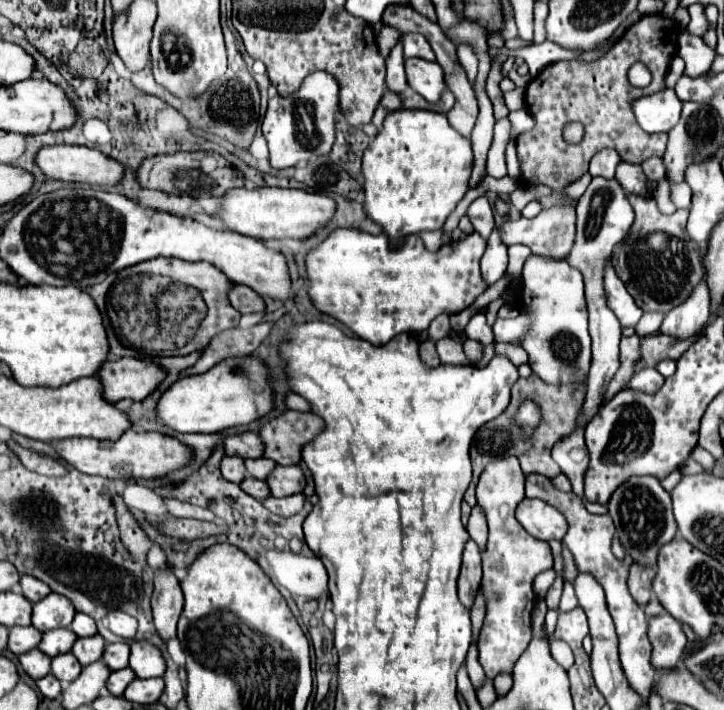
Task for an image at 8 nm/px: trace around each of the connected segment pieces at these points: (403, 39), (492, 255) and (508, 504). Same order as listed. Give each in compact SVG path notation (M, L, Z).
M401 34L399 42L403 44L405 60L409 60L409 58L435 60L435 54L433 54L427 38L423 38L423 34Z
M497 228L491 232L489 240L487 240L487 250L481 258L481 274L483 274L483 282L487 286L495 284L507 268L507 246L501 242Z
M515 456L493 460L485 466L477 484L477 502L485 510L489 524L489 542L483 552L483 590L487 614L479 634L479 662L487 678L511 672L517 658L531 642L531 610L535 604L533 578L553 566L553 554L547 542L533 538L517 520L515 508L525 498L525 476Z

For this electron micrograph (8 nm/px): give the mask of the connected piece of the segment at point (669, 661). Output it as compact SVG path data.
M671 614L649 618L647 636L653 646L651 664L655 666L655 670L657 672L675 670L677 662L685 654L685 644L687 644L687 638L681 630L681 622L677 622Z

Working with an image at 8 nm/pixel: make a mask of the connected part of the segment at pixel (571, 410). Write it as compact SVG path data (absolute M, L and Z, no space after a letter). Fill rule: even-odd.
M531 374L529 378L519 378L515 382L513 392L511 392L511 404L507 406L507 412L513 416L523 398L533 398L541 406L541 412L543 412L541 424L537 426L537 430L531 436L531 440L529 442L521 442L521 468L523 468L525 476L529 476L529 474L543 474L547 478L555 478L557 474L561 474L559 466L551 458L551 448L561 438L567 438L569 434L575 432L575 418L581 414L583 402L585 402L585 394L587 394L585 388L587 388L585 382L553 386L553 384L547 384L547 382L539 380L539 378L535 378L535 374Z

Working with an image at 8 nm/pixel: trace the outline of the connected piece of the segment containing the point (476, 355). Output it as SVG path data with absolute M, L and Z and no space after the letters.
M465 340L465 342L463 342L463 348L465 348L465 354L469 356L471 364L475 366L475 364L479 362L479 358L483 356L483 346L481 346L481 342L477 342L477 340Z

